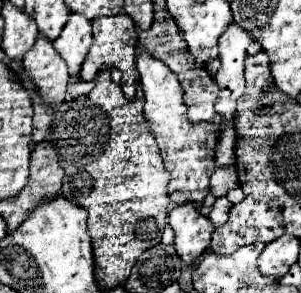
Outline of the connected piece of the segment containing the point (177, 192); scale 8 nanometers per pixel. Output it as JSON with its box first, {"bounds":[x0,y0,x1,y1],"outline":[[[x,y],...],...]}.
{"bounds":[136,47,218,207],"outline":[[[140,47],[136,67],[140,71],[140,83],[146,93],[146,105],[144,105],[144,117],[150,123],[150,133],[154,135],[160,155],[164,159],[166,171],[172,175],[172,187],[168,187],[170,201],[174,205],[182,203],[194,203],[196,207],[202,207],[208,189],[210,189],[210,175],[214,173],[214,149],[218,143],[218,125],[214,123],[190,123],[186,117],[186,105],[182,101],[184,91],[176,79],[176,75],[166,69],[166,65],[148,53],[144,53]]]}

